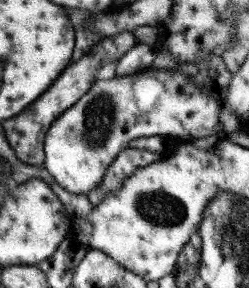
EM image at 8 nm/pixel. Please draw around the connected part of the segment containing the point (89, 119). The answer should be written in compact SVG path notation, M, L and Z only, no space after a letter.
M148 67L137 74L125 74L109 80L95 80L80 99L63 111L46 130L43 139L42 166L64 191L74 195L87 195L102 181L106 168L126 148L128 142L139 137L163 136L175 142L190 142L220 133L219 106L203 89L193 83L192 77L177 71L159 72Z

